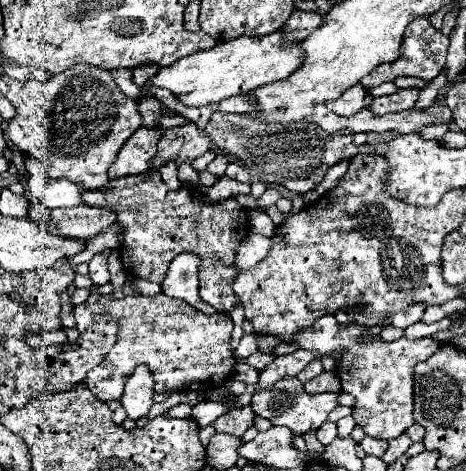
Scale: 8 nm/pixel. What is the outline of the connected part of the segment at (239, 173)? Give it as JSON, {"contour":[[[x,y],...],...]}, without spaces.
{"contour":[[[231,162],[231,164],[227,166],[227,172],[225,172],[225,176],[233,178],[233,180],[237,180],[237,182],[247,182],[247,184],[251,184],[251,182],[253,182],[251,174],[249,174],[249,172],[247,172],[243,166],[239,166],[237,162]]]}

